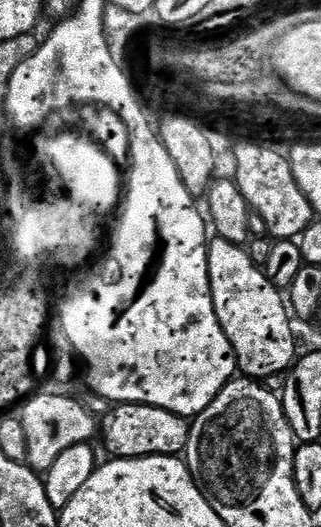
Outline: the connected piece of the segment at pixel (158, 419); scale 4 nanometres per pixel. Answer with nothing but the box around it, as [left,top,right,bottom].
[102,403,191,459]

